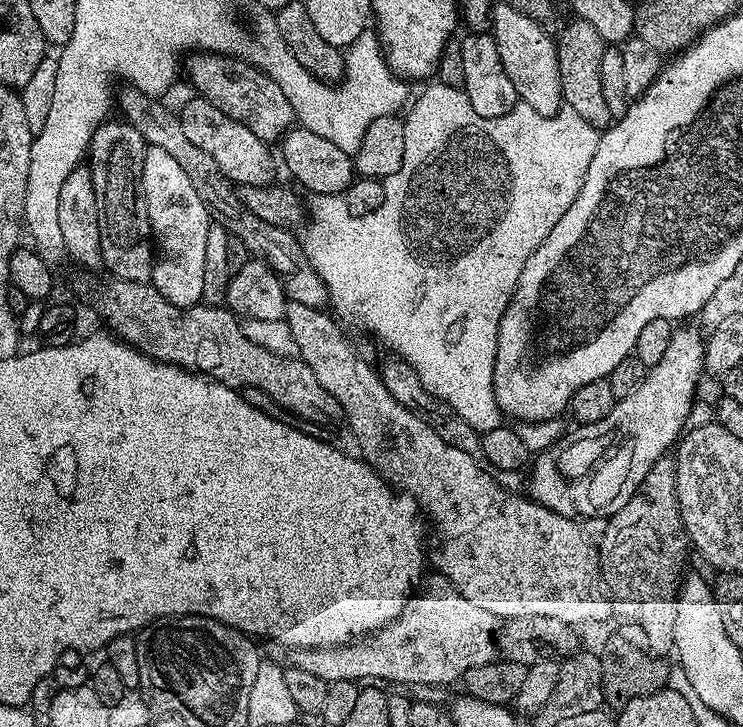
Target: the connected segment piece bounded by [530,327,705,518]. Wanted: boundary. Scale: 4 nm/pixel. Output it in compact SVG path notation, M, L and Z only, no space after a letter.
M677 327L670 338L670 346L666 346L666 354L662 354L662 362L647 369L638 390L633 390L632 393L626 394L626 398L617 400L610 414L601 421L579 425L572 440L564 438L552 447L543 449L537 455L540 456L537 460L535 457L530 468L531 499L558 514L573 518L581 518L580 516L607 518L618 514L618 510L622 510L622 506L626 506L626 502L630 502L630 498L636 496L636 491L644 484L646 474L650 474L654 462L658 462L658 458L665 455L681 439L685 431L696 396L694 395L696 383L699 382L700 376L705 375L704 341L705 337L702 332L700 336L698 329Z

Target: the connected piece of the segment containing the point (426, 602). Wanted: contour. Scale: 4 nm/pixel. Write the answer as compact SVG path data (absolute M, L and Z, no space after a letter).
M436 574L436 577L423 585L424 593L413 595L410 603L402 610L402 614L397 620L392 620L385 628L381 628L379 632L373 632L363 638L357 639L351 644L341 644L339 648L302 648L291 653L291 663L302 670L310 670L310 674L318 674L318 678L326 681L333 680L354 680L360 678L375 677L380 678L388 684L396 684L392 686L404 686L400 684L452 684L463 681L466 670L474 670L474 666L486 666L491 660L497 659L498 656L498 618L494 614L489 614L486 610L482 610L474 602L470 602L467 598L462 598L459 590L452 585L445 576Z

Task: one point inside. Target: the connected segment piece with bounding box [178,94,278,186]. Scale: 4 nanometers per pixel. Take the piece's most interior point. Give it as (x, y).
(244, 158)

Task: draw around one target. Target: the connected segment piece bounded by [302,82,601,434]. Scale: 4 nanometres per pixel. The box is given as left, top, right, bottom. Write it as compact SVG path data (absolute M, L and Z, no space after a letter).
M439 82L429 83L428 86L416 101L411 101L407 109L408 116L403 117L406 134L404 157L400 169L383 181L382 206L374 210L374 214L352 216L350 210L346 210L343 195L313 195L306 204L307 222L303 225L305 228L304 236L302 232L302 243L314 270L326 286L331 307L336 307L335 311L341 317L344 315L357 320L362 327L369 328L386 347L393 348L396 351L393 353L399 359L405 360L418 374L425 390L448 403L458 414L458 418L474 426L477 434L483 434L501 427L502 424L502 413L494 394L494 358L498 350L498 326L502 322L502 314L512 301L518 278L522 278L522 270L530 254L534 254L534 250L542 246L546 234L550 234L558 218L562 218L562 214L570 210L570 202L578 198L580 187L584 185L586 170L590 166L590 158L594 158L594 150L598 150L600 145L601 133L594 126L590 126L586 118L578 118L578 114L574 114L574 110L567 106L561 107L555 116L543 116L538 114L538 110L520 102L502 118L482 118L474 114L474 106L470 106L470 98L466 98L463 88L446 86Z

